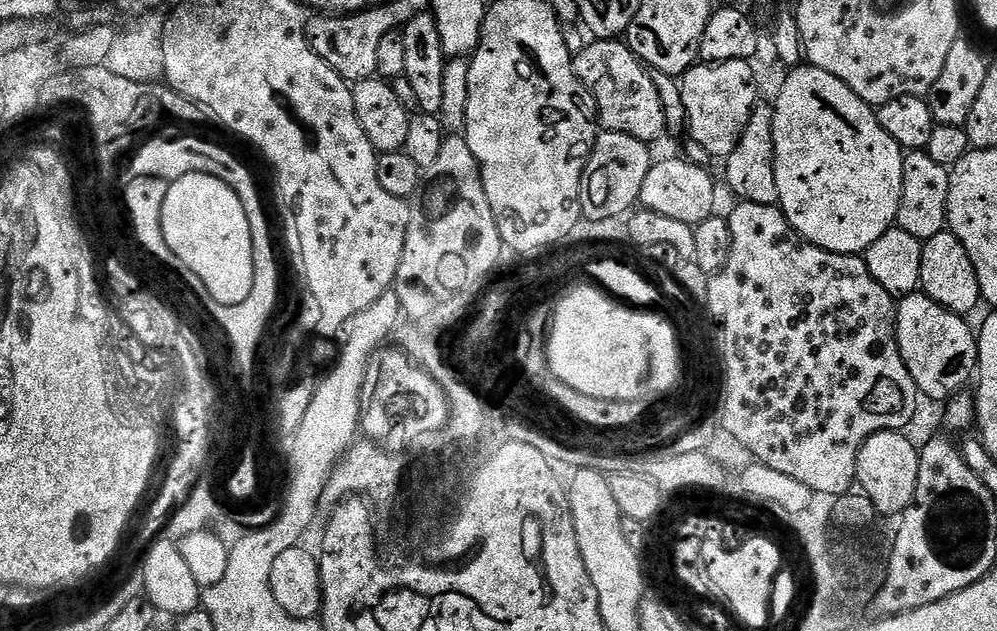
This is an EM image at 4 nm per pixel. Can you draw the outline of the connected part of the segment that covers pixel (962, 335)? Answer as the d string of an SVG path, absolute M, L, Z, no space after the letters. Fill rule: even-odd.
M923 291L911 292L909 296L899 297L896 305L896 341L914 378L916 391L921 397L929 396L932 400L947 402L961 391L968 379L973 379L978 368L978 336L967 324L959 312L951 312L938 302L925 296Z

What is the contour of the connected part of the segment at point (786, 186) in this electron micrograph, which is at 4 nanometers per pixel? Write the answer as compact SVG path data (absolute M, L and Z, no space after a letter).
M801 66L787 75L774 99L774 178L778 178L778 207L803 240L834 254L859 256L896 223L898 202L902 198L905 149L882 130L873 105L862 102L834 74Z

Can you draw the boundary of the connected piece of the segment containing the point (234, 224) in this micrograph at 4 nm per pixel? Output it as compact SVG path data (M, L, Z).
M186 174L168 185L165 205L162 206L162 234L164 244L186 266L190 275L196 277L199 287L208 291L208 300L222 306L238 306L250 298L250 286L254 286L254 246L250 238L250 222L238 194L226 186L217 176Z

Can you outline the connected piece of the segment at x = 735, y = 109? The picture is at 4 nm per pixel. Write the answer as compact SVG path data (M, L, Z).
M727 60L721 64L697 63L679 77L682 106L686 106L687 135L702 150L710 150L714 158L726 158L734 146L738 146L738 138L742 138L742 130L746 130L746 122L750 122L750 114L756 109L756 72L753 65L746 60Z

